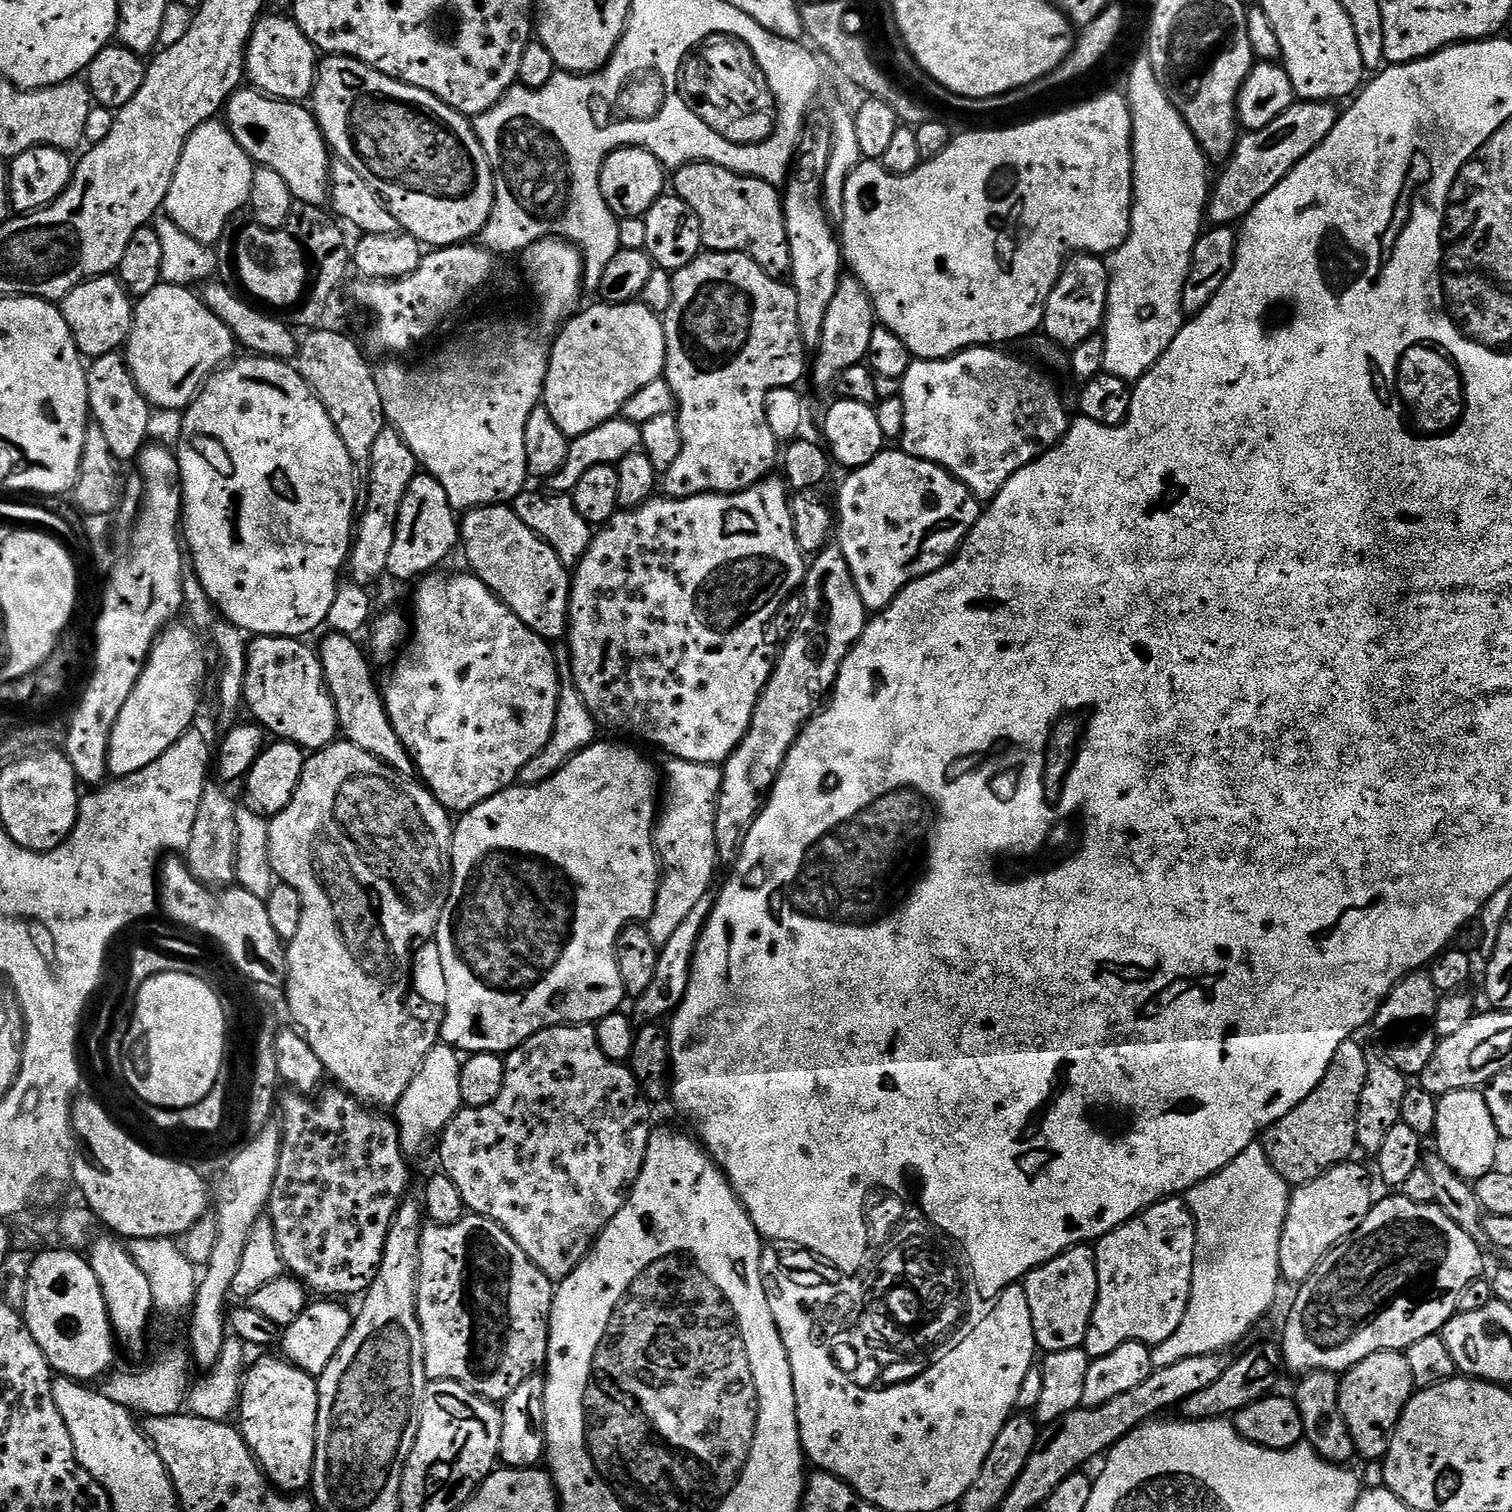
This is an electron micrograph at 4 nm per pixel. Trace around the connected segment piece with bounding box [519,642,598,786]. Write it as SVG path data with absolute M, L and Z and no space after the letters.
M560 642L554 648L556 654L556 669L560 675L560 693L558 694L558 714L554 722L554 730L550 742L537 754L526 766L522 766L519 783L527 786L529 784L543 784L550 779L555 772L567 760L572 759L576 753L587 748L589 744L597 739L598 725L596 719L590 714L586 702L582 702L582 694L572 683L572 657L568 651L567 643Z

